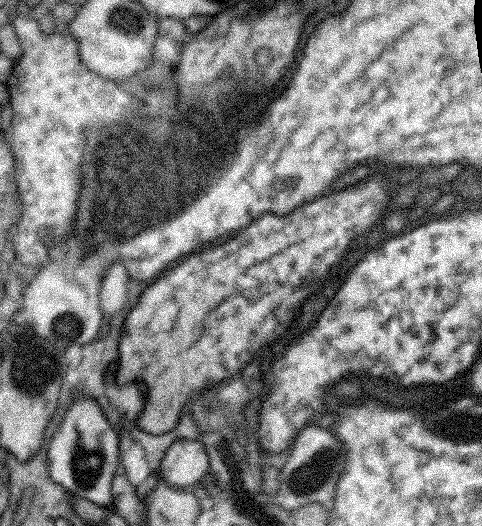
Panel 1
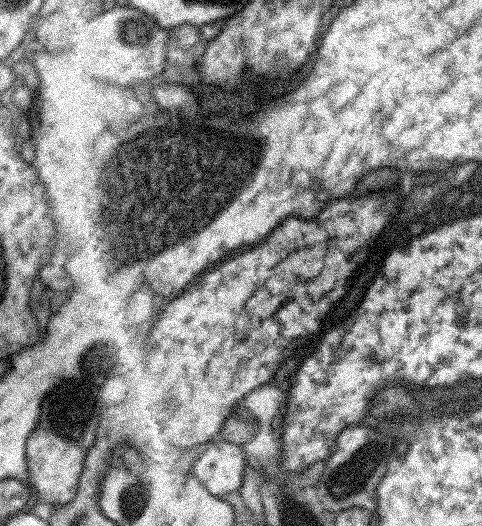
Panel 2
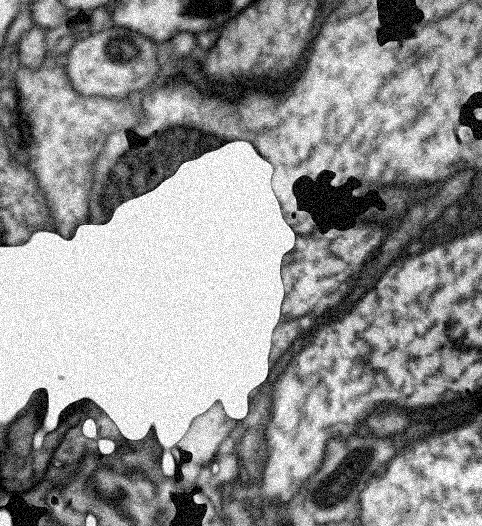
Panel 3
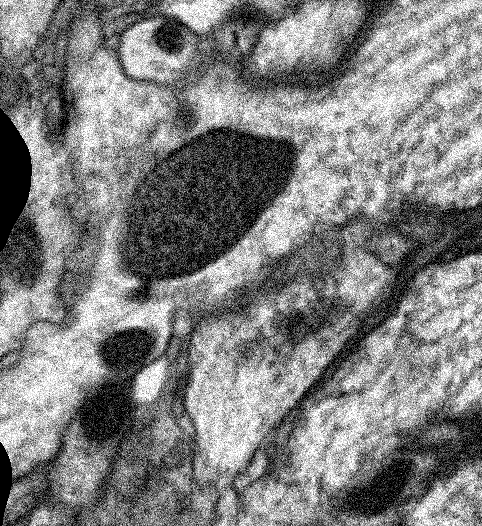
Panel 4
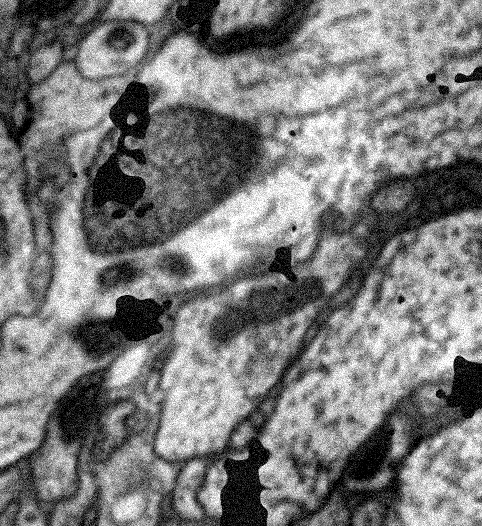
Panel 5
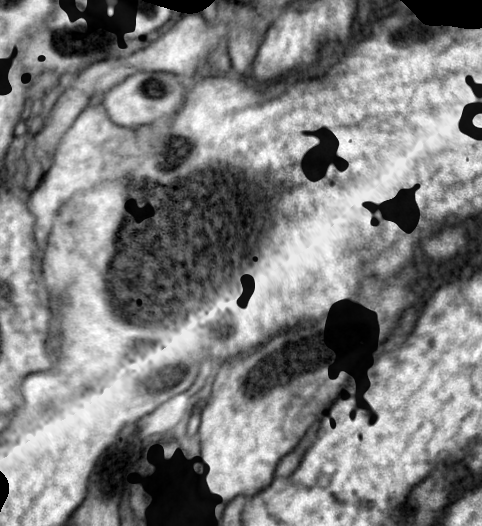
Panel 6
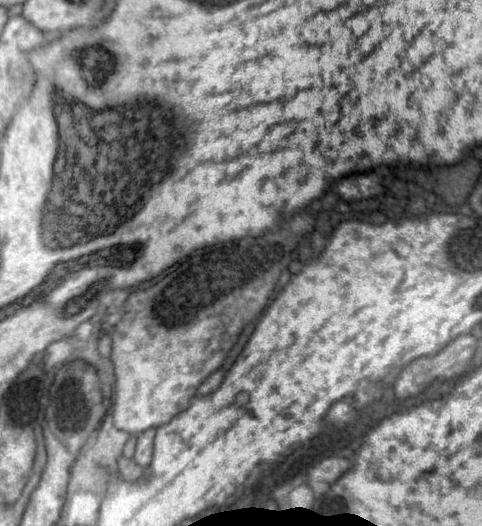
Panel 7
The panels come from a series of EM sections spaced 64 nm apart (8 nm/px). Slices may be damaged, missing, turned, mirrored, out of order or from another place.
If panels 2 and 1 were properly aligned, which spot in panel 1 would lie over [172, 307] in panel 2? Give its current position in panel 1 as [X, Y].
[143, 297]

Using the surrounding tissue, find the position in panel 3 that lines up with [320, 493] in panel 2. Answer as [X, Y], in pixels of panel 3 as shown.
[305, 506]

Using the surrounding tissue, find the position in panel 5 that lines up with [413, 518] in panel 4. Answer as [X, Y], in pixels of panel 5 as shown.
[399, 479]

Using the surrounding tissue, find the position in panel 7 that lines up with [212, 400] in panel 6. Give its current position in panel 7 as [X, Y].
[123, 324]

